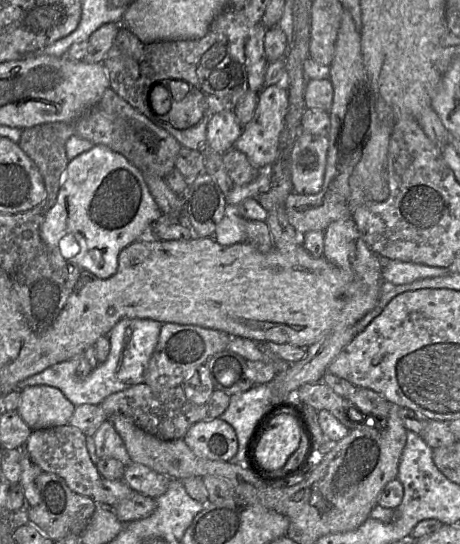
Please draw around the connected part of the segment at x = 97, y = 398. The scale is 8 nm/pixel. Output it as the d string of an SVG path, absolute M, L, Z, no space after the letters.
M123 318L108 334L110 351L107 360L98 364L88 377L83 380L76 379L75 371L80 358L73 358L20 381L16 390L22 392L27 387L48 385L62 391L75 406L100 405L108 396L144 383L148 363L158 342L161 327L162 323L150 319Z

